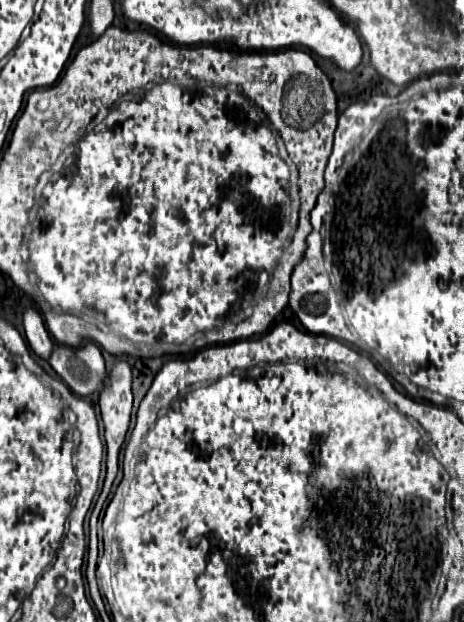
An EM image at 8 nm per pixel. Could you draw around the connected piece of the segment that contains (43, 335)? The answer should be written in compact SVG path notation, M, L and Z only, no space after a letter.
M28 308L24 312L24 330L26 330L26 338L34 354L40 356L42 360L48 360L54 350L54 340L50 338L40 314L34 308Z

